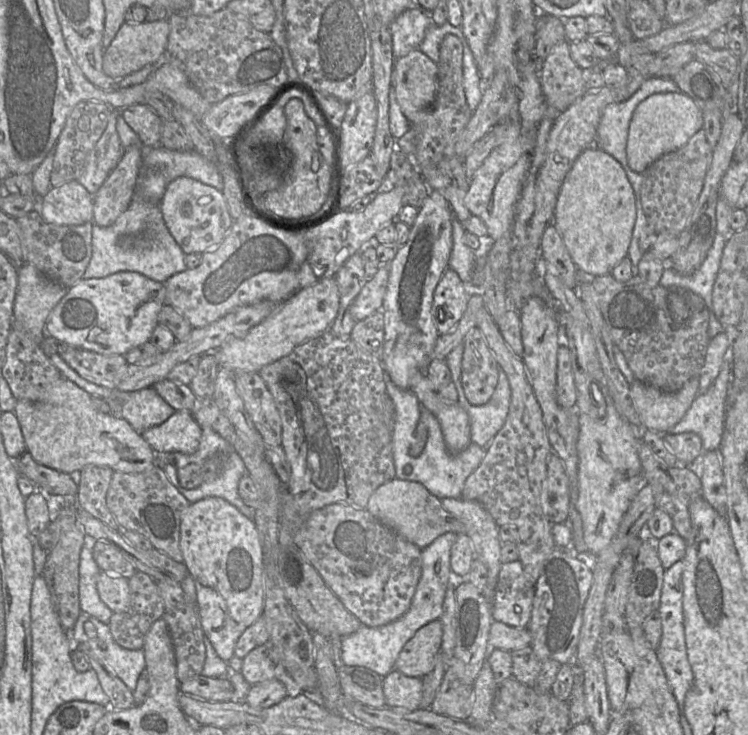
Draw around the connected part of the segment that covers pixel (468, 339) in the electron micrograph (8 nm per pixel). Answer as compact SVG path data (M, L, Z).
M477 326L465 336L463 345L461 384L464 394L470 404L484 405L498 384L499 365Z

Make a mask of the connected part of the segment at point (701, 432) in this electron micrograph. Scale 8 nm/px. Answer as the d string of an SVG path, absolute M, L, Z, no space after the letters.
M729 353L725 358L720 372L713 384L704 393L698 393L683 418L672 427L668 433L679 434L693 432L702 440L704 452L718 450L721 445L726 419L727 395L732 375L732 356Z

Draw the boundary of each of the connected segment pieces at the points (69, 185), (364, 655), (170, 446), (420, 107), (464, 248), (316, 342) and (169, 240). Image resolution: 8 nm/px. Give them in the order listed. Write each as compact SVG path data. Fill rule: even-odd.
M76 180L65 182L51 187L45 196L39 198L37 207L33 211L39 211L43 219L50 224L82 225L93 220L93 195Z
M447 532L436 538L422 549L422 571L420 580L407 612L397 620L379 627L361 627L342 640L341 660L347 666L363 666L382 676L387 676L393 669L404 645L418 629L431 621L439 620L443 612L443 602L448 588L451 569L451 548L457 534Z
M176 410L162 424L141 434L155 453L193 454L200 443L201 427L189 411Z
M414 49L396 59L392 84L403 114L411 125L419 123L436 99L437 64L420 49Z
M452 212L452 249L449 267L458 274L465 284L470 284L477 252L465 243L465 232L464 225L454 217Z
M330 330L309 339L296 346L293 351L262 367L258 372L271 392L282 423L282 444L287 461L291 468L290 479L286 486L287 494L295 505L297 513L306 518L313 511L334 503L345 503L357 508L367 509L367 504L372 493L384 483L396 478L396 469L393 459L393 429L394 406L386 389L385 375L382 362L357 345L351 338L341 339Z
M138 178L137 187L135 189L132 200L124 213L124 216L120 219L120 222L124 227L120 228L120 233L107 232L107 227L101 227L93 225L92 229L92 256L90 262L84 272L83 278L104 278L120 271L138 272L154 281L165 283L171 276L187 270L185 264L186 254L181 247L174 240L170 234L168 228L165 225L161 210L158 205L147 201L138 192ZM148 233L149 240L142 240L139 244L133 247L125 247L121 243L121 239L126 236L140 236Z

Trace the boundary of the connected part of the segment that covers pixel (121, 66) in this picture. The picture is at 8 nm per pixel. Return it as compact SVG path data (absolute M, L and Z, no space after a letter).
M168 19L153 22L143 21L141 23L125 22L105 50L103 57L104 73L116 79L123 79L145 66L161 60L165 54L169 30Z

